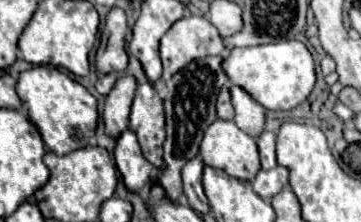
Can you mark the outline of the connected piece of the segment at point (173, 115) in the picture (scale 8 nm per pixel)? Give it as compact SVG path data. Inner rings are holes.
M206 56L206 58L194 60L166 82L168 94L164 98L164 112L166 112L164 168L158 168L158 174L152 182L160 184L164 188L166 198L172 202L180 202L180 196L182 196L180 170L188 160L198 156L204 130L218 118L214 106L216 106L216 96L220 92L220 86L224 86L224 82L226 82L226 74L222 72L222 56Z

